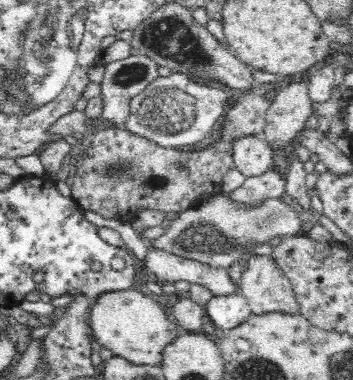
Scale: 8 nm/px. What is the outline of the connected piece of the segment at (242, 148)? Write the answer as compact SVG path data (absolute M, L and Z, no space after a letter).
M261 136L237 137L231 150L234 166L245 177L259 176L272 168L274 150Z

